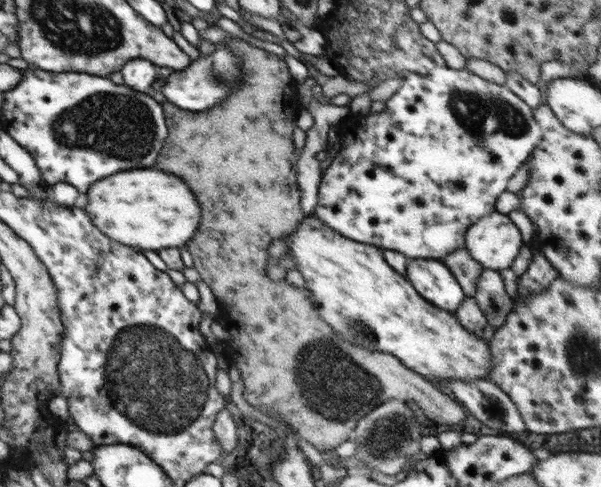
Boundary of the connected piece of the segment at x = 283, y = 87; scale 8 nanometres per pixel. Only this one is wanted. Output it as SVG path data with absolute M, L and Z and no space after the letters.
M227 38L216 47L228 47L240 59L244 82L223 99L223 103L209 111L185 111L173 103L162 103L169 132L154 165L161 171L171 171L181 179L187 179L187 185L201 205L203 225L199 225L193 239L182 247L190 251L195 269L218 300L217 321L228 332L231 325L243 323L245 337L241 335L241 345L245 345L243 339L247 339L247 359L241 357L237 345L233 345L233 333L220 344L232 362L233 372L237 371L238 379L243 380L243 399L264 414L287 423L321 453L332 453L338 445L350 439L359 419L390 399L407 403L415 401L423 410L423 417L441 425L454 427L463 423L467 419L465 408L405 367L400 359L353 345L337 335L319 317L307 288L297 288L284 279L273 281L267 277L269 245L275 239L293 235L306 217L300 204L302 191L297 180L299 156L295 154L292 142L296 114L301 109L298 83L291 76L284 57L237 38Z

